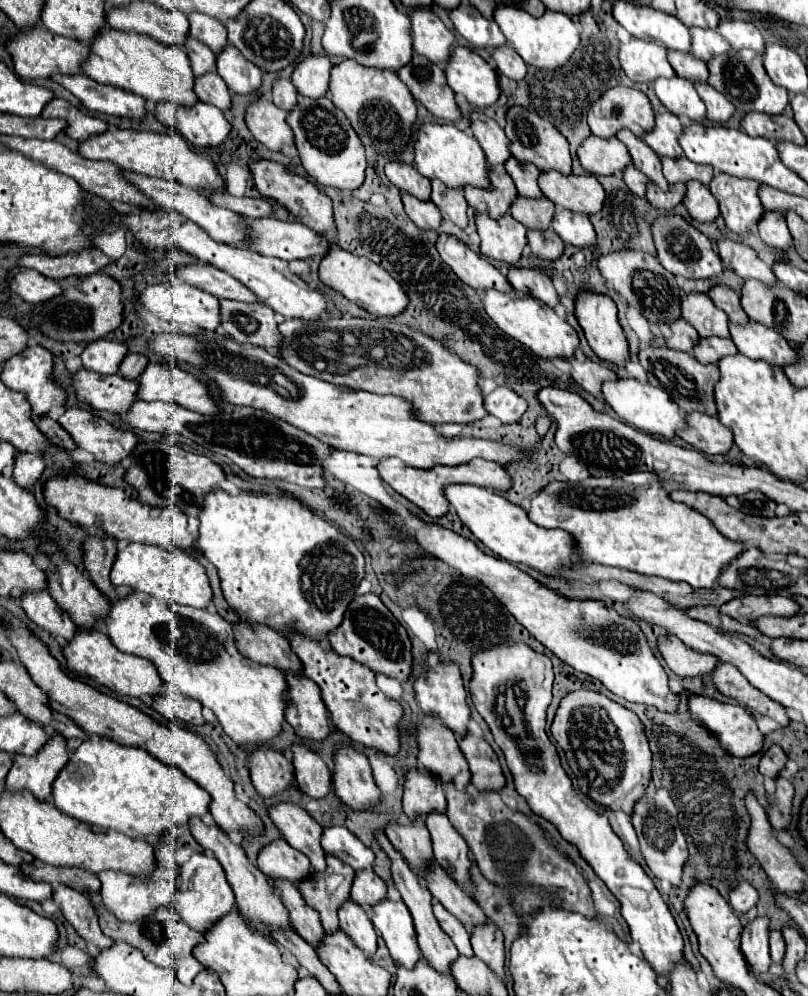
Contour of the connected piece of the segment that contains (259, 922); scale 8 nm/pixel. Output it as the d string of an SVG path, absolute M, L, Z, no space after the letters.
M193 819L193 823L189 825L195 841L207 851L211 851L217 861L223 865L225 873L227 873L227 881L231 885L231 889L235 891L235 899L237 899L237 909L239 913L245 917L245 921L261 935L269 937L271 935L271 929L275 927L289 927L289 917L287 917L287 909L285 905L281 903L281 897L273 891L273 887L269 885L271 881L265 879L265 875L249 863L245 851L241 845L233 843L225 831L221 831L215 823L205 823L203 819Z

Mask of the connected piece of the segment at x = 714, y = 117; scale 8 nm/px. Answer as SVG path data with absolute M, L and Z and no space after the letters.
M695 83L695 91L707 107L707 121L711 121L713 125L727 123L729 117L735 113L735 107L725 99L725 95L713 91L711 85Z

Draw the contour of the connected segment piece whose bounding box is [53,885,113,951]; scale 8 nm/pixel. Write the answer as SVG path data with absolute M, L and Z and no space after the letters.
M57 885L53 889L53 899L61 905L61 911L65 919L75 927L75 931L89 943L93 951L99 951L101 947L113 945L113 939L105 937L97 923L97 913L93 911L93 903L81 895L79 891L73 891L71 887Z

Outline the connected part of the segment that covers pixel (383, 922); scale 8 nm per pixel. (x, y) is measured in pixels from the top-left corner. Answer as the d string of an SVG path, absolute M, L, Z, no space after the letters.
M383 899L381 903L369 909L371 909L371 921L385 939L393 961L397 965L413 969L415 963L421 959L421 949L417 945L413 919L405 903Z

